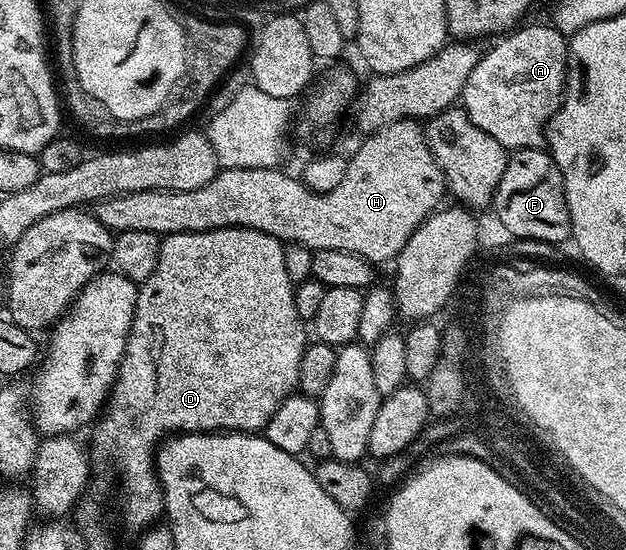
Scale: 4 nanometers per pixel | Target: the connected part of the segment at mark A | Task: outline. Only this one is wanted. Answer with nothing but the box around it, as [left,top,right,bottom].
[463,24,569,150]

